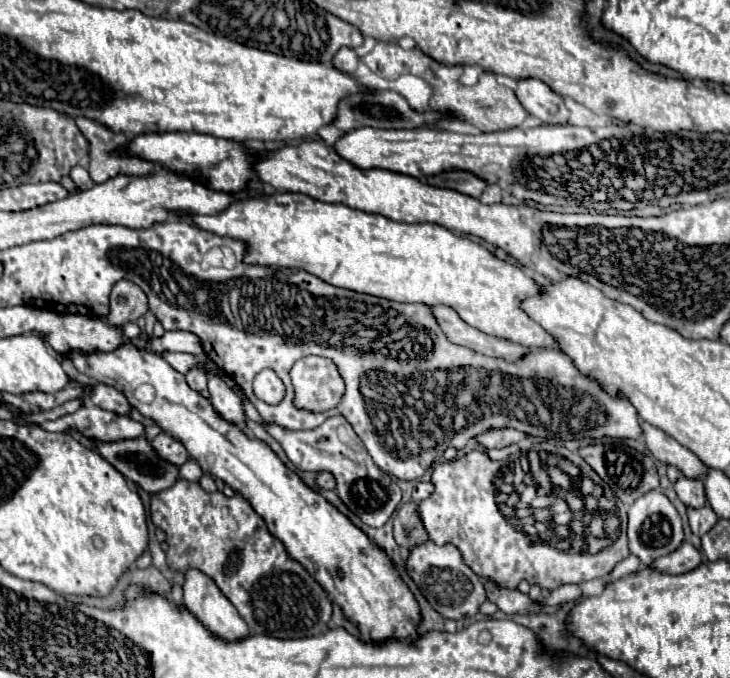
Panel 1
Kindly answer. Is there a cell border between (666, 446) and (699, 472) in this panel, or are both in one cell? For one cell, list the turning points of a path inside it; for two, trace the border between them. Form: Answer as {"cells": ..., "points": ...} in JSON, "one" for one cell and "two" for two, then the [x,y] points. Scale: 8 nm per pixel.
{"cells":"one","points":[[685,454]]}

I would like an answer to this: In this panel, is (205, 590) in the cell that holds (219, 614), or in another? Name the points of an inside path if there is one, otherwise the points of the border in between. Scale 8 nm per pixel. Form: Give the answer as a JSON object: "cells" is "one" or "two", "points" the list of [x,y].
{"cells":"one","points":[[216,599]]}

